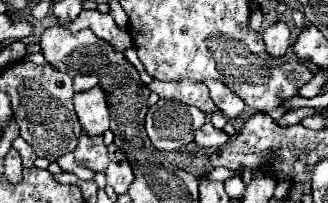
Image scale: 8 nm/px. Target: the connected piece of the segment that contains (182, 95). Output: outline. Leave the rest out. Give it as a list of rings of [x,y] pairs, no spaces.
[[[188,79],[180,81],[153,80],[149,85],[149,91],[157,93],[161,99],[177,99],[187,105],[195,105],[201,109],[207,117],[217,109],[215,103],[209,97],[209,91],[203,83],[191,83]]]

